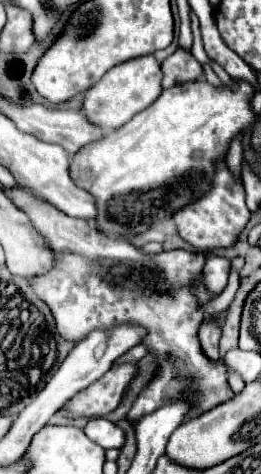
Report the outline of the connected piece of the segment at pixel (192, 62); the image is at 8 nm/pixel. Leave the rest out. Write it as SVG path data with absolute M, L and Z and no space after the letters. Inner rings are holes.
M178 48L172 56L168 56L162 62L162 72L164 72L162 86L170 88L176 84L198 80L202 76L202 66L192 56L192 52L184 52L184 48Z

